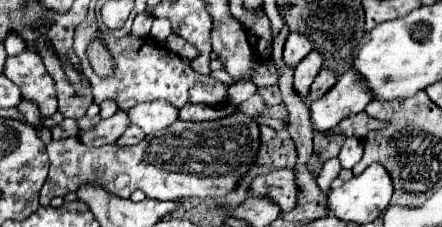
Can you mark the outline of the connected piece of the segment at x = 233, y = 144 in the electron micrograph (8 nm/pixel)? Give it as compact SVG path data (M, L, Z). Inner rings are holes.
M256 91L252 97L248 97L244 103L236 107L234 113L214 119L214 121L176 121L170 127L162 129L160 133L146 135L144 141L132 147L122 147L118 143L102 145L102 147L88 147L80 141L80 137L68 137L60 141L52 141L46 151L50 155L50 173L48 179L40 191L40 205L48 205L52 197L76 191L84 183L98 185L102 183L108 191L116 193L118 197L130 197L136 189L142 189L146 197L152 199L182 199L182 197L226 197L236 191L242 177L252 169L252 165L258 159L260 149L260 129L258 129L258 117L264 111L264 99Z

